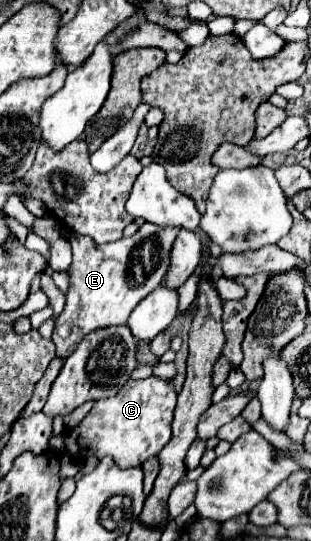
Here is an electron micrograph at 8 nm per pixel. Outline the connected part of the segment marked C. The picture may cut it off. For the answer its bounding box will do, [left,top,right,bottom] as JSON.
[61,376,177,468]

